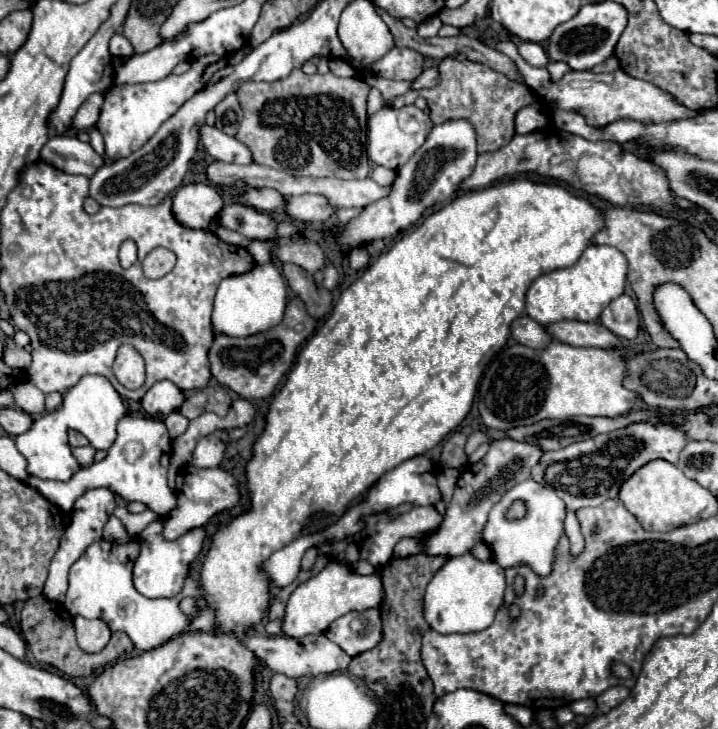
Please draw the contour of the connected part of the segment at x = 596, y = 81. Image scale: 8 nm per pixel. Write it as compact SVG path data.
M512 40L500 42L496 46L502 54L512 58L516 68L520 70L520 76L524 78L524 84L534 90L534 94L542 96L544 100L556 104L562 110L572 110L578 112L586 118L586 122L594 128L604 128L616 120L636 120L636 122L672 122L672 120L684 120L684 118L694 118L698 112L688 110L684 104L676 102L676 98L652 82L632 78L624 70L616 70L610 74L594 74L594 72L568 72L562 80L552 82L550 74L546 68L536 68L526 64L526 60L518 54L518 48Z

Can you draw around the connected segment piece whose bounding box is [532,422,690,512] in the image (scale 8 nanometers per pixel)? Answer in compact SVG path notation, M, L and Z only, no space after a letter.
M632 422L632 426L626 426L624 430L598 434L596 440L590 438L566 446L564 450L542 454L540 462L532 468L532 478L542 486L564 490L566 508L576 512L578 508L600 506L602 502L616 498L620 484L650 460L662 458L676 464L688 440L690 438L684 434L682 426L674 424L652 426L650 422Z

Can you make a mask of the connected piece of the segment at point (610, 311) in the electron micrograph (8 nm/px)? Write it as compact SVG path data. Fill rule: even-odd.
M626 294L612 300L600 314L600 322L622 340L632 340L640 328L640 314L634 300Z

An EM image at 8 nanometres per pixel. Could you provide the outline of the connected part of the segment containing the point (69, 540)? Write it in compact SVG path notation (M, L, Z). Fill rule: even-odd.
M92 488L92 490L86 490L74 502L74 508L70 512L70 524L66 526L66 530L62 534L60 548L58 548L58 552L52 558L50 574L48 574L48 580L46 580L46 586L44 586L44 596L48 600L64 602L64 596L66 596L66 590L68 590L68 570L70 570L72 562L76 562L76 558L80 558L80 554L84 554L84 550L92 542L96 542L96 540L102 538L102 528L108 522L108 518L112 516L114 508L116 508L116 500L114 500L114 494L108 488Z

